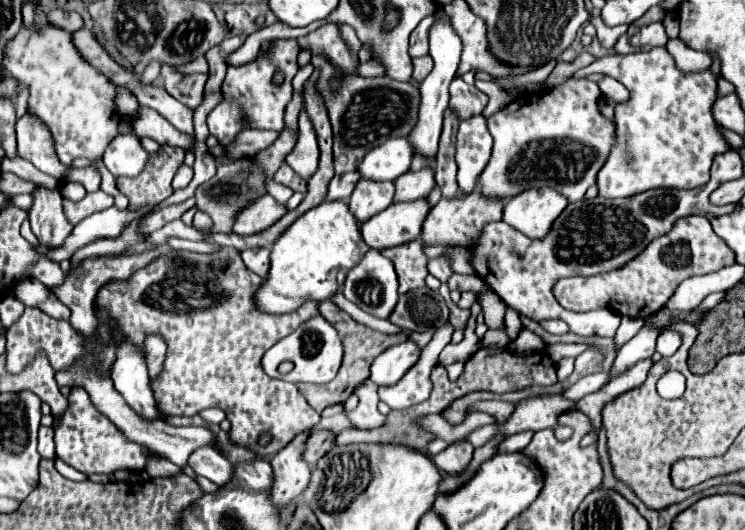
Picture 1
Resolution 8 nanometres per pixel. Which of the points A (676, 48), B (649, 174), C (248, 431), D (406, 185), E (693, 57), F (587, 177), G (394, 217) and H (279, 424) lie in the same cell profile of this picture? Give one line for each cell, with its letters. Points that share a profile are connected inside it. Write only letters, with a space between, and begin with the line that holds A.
A E
B
C H
D
F
G

